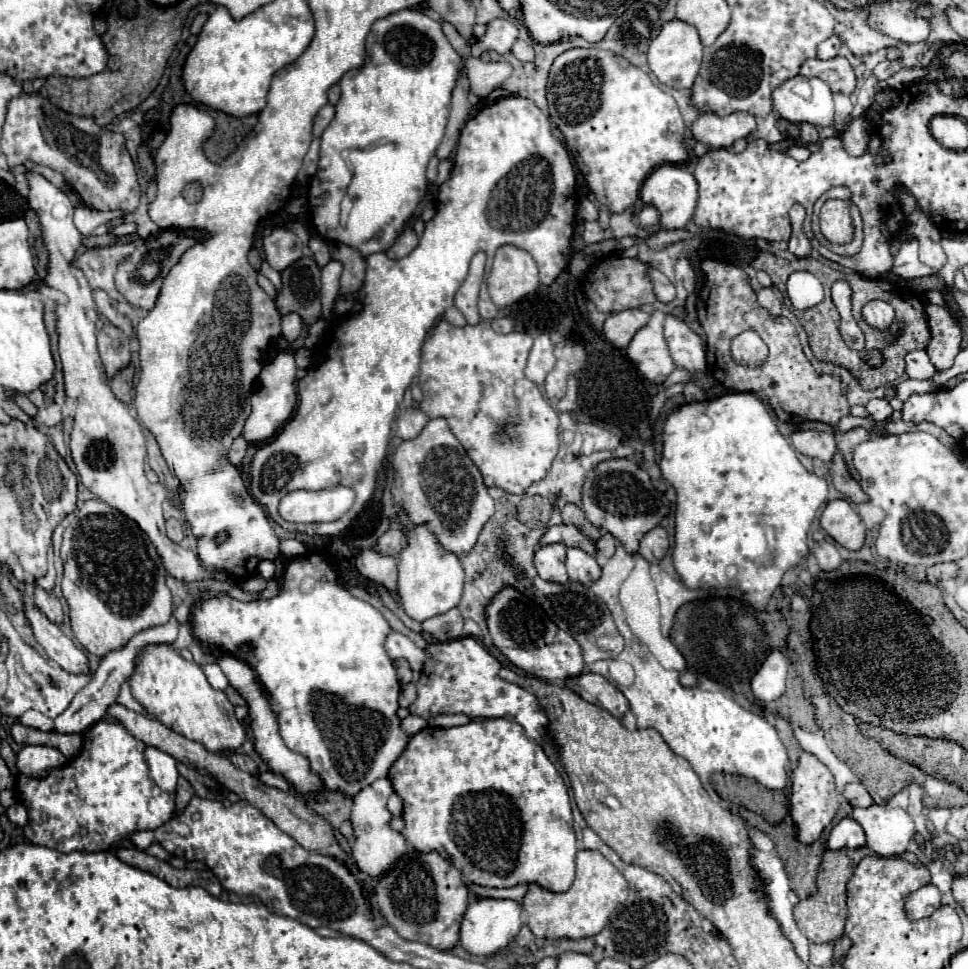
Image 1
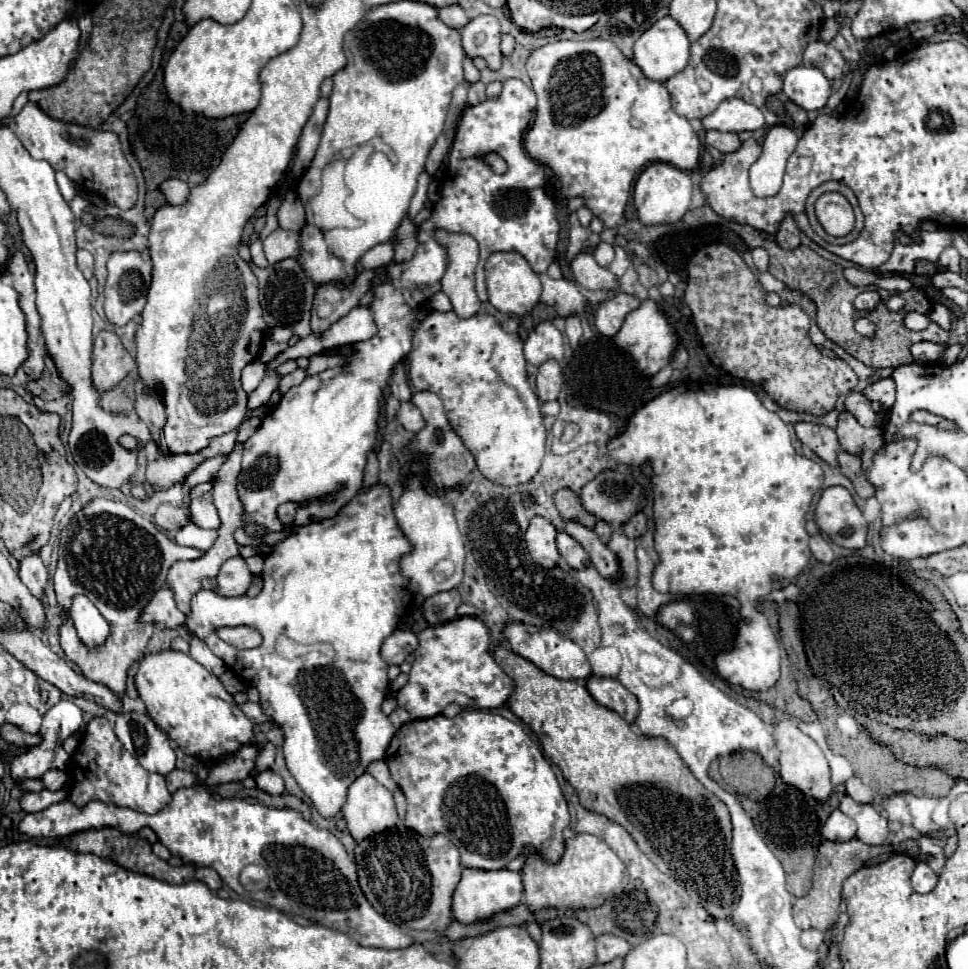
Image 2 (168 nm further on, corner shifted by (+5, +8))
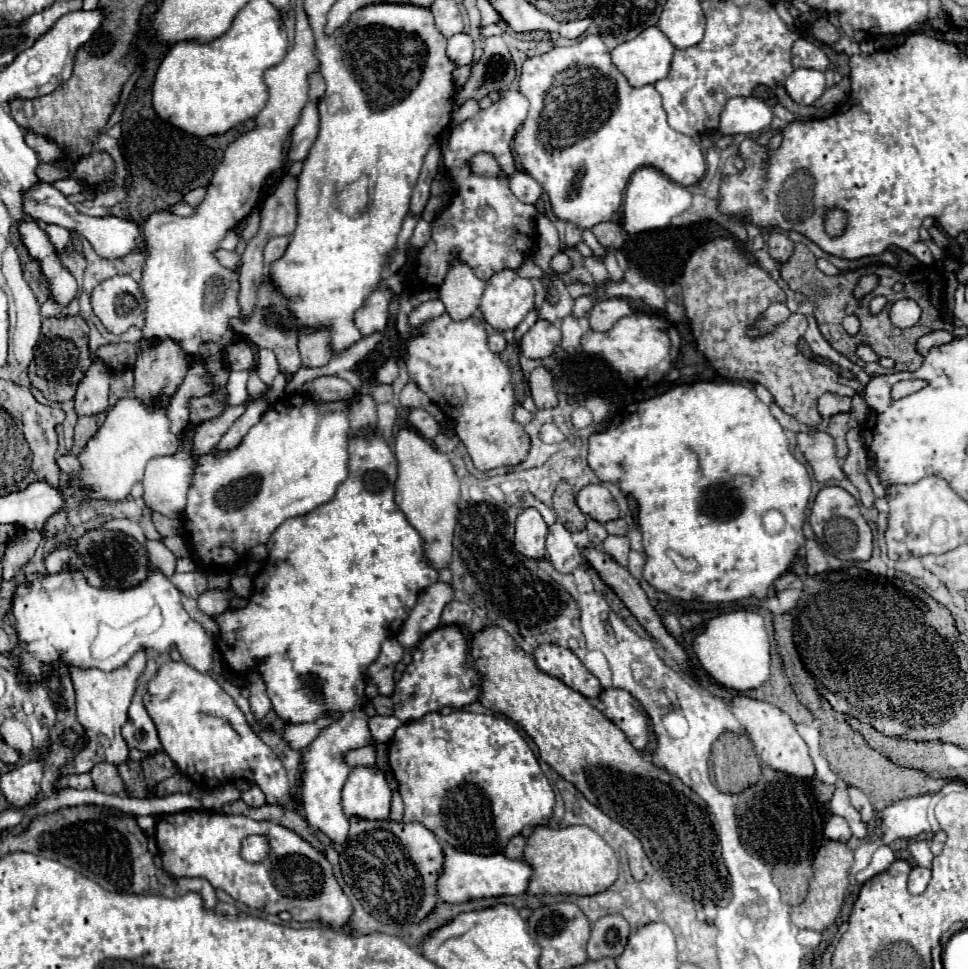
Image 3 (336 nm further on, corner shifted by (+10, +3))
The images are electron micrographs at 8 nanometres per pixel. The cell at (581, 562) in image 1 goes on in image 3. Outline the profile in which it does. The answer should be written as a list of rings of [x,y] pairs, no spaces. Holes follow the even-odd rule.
[[[554,522],[548,528],[546,558],[558,572],[564,574],[570,574],[576,566],[584,562],[580,548],[572,542],[572,534],[560,522]]]

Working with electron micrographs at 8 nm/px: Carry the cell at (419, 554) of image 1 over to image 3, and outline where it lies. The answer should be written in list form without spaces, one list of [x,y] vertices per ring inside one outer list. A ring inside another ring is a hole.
[[[400,428],[396,434],[394,452],[398,458],[398,480],[396,480],[396,504],[406,514],[408,522],[426,542],[426,554],[434,568],[442,570],[450,564],[452,556],[452,534],[460,502],[460,480],[456,476],[452,460],[438,452],[424,436],[414,428]]]

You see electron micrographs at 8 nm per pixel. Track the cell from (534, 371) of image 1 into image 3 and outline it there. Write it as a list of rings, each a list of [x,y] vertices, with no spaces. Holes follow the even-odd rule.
[[[538,318],[536,324],[524,334],[520,350],[526,358],[548,358],[560,344],[560,340],[562,340],[560,330],[548,320]]]

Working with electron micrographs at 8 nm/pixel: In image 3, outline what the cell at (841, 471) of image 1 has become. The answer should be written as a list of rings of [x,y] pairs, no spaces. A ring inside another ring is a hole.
[[[848,430],[846,434],[846,444],[848,444],[848,458],[844,460],[842,464],[842,470],[846,472],[846,478],[858,488],[860,492],[860,500],[866,508],[872,508],[874,506],[874,492],[868,484],[868,478],[866,478],[866,470],[868,470],[868,452],[864,448],[864,440],[860,436],[858,430]]]

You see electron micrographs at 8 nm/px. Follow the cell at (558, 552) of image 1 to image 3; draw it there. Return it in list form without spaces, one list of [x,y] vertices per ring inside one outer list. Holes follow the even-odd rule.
[[[526,508],[516,518],[516,534],[514,534],[514,546],[518,552],[522,552],[528,558],[544,558],[546,554],[546,540],[548,526],[542,520],[540,512],[536,508]]]

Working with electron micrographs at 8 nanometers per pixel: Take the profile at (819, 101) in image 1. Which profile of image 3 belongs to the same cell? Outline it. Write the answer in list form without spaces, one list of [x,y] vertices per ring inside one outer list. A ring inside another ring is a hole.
[[[796,68],[784,82],[784,88],[798,104],[814,104],[826,90],[824,72],[814,68]]]

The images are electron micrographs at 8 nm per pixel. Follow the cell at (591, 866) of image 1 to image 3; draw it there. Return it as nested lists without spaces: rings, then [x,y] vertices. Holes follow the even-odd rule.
[[[536,826],[528,836],[524,860],[534,868],[528,894],[578,894],[604,892],[618,878],[618,860],[612,848],[588,826],[550,828]]]

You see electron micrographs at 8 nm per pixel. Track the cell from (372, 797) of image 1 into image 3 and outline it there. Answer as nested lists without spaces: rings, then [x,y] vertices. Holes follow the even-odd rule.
[[[354,766],[342,788],[342,808],[346,816],[366,820],[386,820],[390,814],[392,790],[378,766]]]

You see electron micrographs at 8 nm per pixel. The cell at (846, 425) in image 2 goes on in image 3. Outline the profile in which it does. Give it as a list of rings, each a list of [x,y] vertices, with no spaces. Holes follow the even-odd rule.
[[[836,414],[836,416],[832,416],[830,418],[830,426],[828,426],[828,434],[836,442],[836,456],[840,460],[846,458],[846,454],[848,454],[846,432],[848,432],[848,414]]]

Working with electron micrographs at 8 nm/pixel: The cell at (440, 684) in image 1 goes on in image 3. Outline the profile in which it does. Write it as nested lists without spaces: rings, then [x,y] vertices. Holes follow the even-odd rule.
[[[438,626],[432,630],[412,650],[412,664],[406,666],[400,682],[396,684],[392,696],[394,716],[406,724],[422,718],[428,712],[438,712],[444,706],[464,708],[476,702],[480,692],[480,676],[474,668],[466,666],[466,656],[466,638],[458,626]]]

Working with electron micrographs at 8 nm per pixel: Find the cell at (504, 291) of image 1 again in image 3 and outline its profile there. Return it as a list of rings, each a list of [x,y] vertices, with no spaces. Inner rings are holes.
[[[502,270],[488,280],[480,312],[498,332],[514,330],[534,308],[534,286],[514,270]]]

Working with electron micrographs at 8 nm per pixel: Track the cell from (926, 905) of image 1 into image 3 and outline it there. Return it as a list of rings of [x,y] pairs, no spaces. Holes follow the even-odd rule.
[[[914,866],[910,872],[910,878],[908,878],[908,892],[910,894],[922,894],[926,890],[930,878],[932,878],[932,872],[928,868]]]

